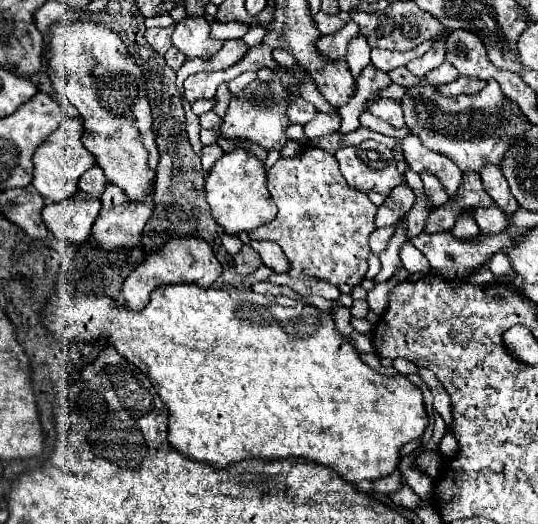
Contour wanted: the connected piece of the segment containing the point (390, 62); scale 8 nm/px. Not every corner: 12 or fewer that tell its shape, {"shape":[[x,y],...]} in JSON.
{"shape":[[434,40],[422,42],[408,52],[378,50],[372,64],[382,72],[406,66],[426,54]]}

